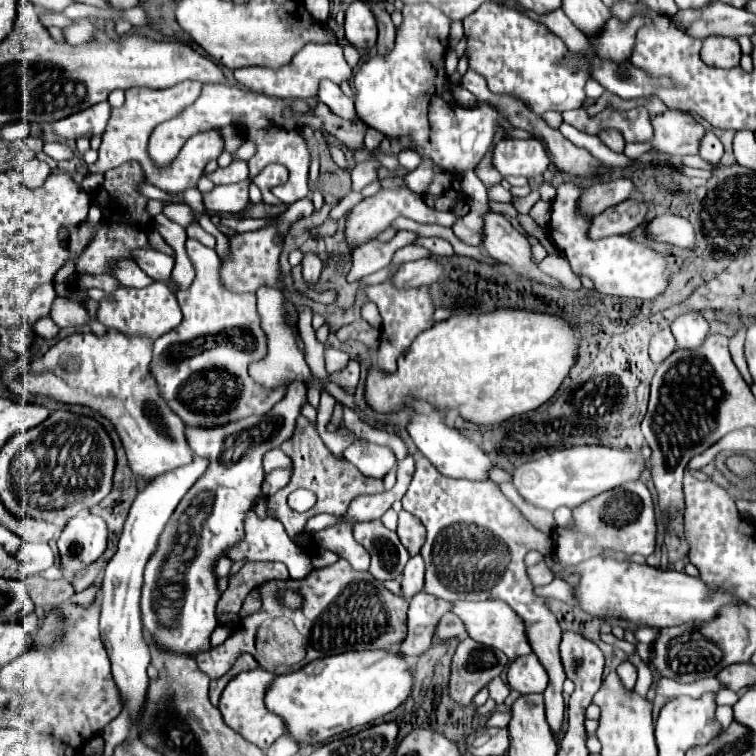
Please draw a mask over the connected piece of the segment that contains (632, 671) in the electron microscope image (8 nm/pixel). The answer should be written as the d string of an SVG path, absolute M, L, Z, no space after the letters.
M629 661L621 663L621 665L617 667L617 673L621 675L621 681L623 681L623 685L625 685L627 689L631 689L631 687L635 685L635 681L637 681L637 669L635 669L633 663L629 663Z

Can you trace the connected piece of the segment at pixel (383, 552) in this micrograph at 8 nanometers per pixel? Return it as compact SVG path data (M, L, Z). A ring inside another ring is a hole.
M373 519L367 523L357 523L353 533L371 555L371 575L375 579L397 579L403 573L409 553L401 545L395 531L389 531L379 519Z

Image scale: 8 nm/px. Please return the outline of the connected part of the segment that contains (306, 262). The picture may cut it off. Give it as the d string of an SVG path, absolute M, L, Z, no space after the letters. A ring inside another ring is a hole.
M307 253L305 259L303 259L303 279L307 281L307 285L315 285L321 277L321 271L323 271L323 263L317 255L313 253Z

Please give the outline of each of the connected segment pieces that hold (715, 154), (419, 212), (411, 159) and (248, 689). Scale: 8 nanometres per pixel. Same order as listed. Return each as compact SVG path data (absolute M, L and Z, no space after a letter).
M707 131L707 135L703 137L699 155L701 155L703 159L711 161L713 165L717 165L717 163L721 161L721 157L723 157L723 143L719 141L717 135L713 135L713 131Z
M381 189L377 195L363 199L361 203L357 203L349 211L347 221L345 221L345 229L343 229L347 247L349 249L355 249L355 247L361 247L363 243L375 239L381 231L385 231L387 227L391 227L391 223L397 217L409 217L409 219L419 221L419 223L437 223L437 225L445 225L445 227L451 227L457 221L457 217L453 213L445 213L445 211L437 211L437 209L427 207L425 201L419 195L415 195L415 193L405 193L403 189L401 191Z
M403 149L397 157L399 157L399 163L401 163L403 167L407 167L409 171L417 169L417 165L421 163L421 157L419 157L415 151L409 151L409 149Z
M253 669L247 673L239 673L235 679L229 681L229 685L223 689L223 695L219 699L219 711L223 715L223 721L227 723L227 727L231 727L235 733L239 733L245 741L257 745L259 749L267 749L277 737L281 737L285 733L285 723L281 717L269 713L265 709L265 689L267 685L275 679L273 673L265 671L265 669Z

